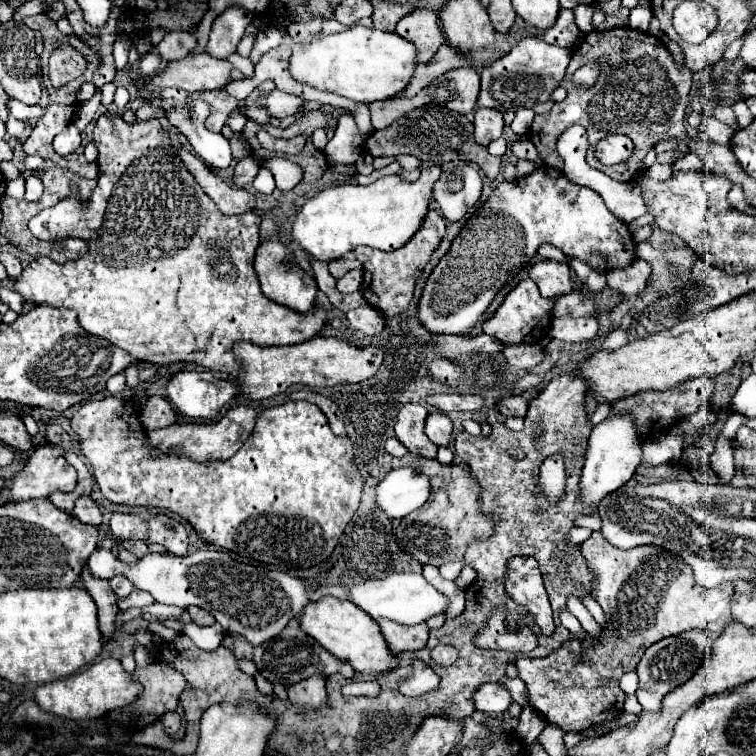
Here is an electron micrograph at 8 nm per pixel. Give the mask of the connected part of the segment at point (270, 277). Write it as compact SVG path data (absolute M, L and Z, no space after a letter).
M265 239L259 243L257 255L255 255L255 275L261 283L261 291L275 303L281 303L299 313L307 313L313 307L317 281L313 275L309 275L307 271L303 271L301 267L289 261L289 249L279 239Z

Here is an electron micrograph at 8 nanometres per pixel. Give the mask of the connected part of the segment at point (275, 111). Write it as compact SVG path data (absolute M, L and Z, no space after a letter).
M275 89L269 95L265 95L261 101L267 107L267 111L271 113L271 117L279 117L279 119L285 119L289 115L295 115L299 111L299 107L303 105L303 101L299 97L289 95L289 93L283 93L279 89Z

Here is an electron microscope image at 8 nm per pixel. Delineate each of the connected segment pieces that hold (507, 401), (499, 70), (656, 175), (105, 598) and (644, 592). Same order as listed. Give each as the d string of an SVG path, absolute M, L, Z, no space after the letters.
M513 395L513 397L503 397L495 403L497 413L501 413L503 417L525 417L527 413L527 401L521 395Z
M525 37L517 47L511 49L509 55L481 71L481 93L477 105L507 113L523 107L533 107L537 103L545 103L551 91L559 87L569 65L569 59L571 59L569 49L549 45L537 37Z
M655 163L653 167L647 169L647 175L649 175L649 178L659 181L667 181L672 174L672 166L669 164Z
M87 565L81 571L81 581L87 589L87 593L93 597L97 609L99 609L99 629L103 635L113 637L115 629L117 629L117 597L109 587L109 581L105 579L95 579L95 575L91 575L91 571L87 571Z
M595 531L581 545L581 553L595 567L597 579L593 589L601 597L599 603L607 621L615 621L615 627L609 625L601 641L589 635L585 641L569 639L545 659L515 661L519 677L529 691L529 705L551 725L573 733L617 719L623 713L625 693L619 689L619 679L623 673L637 669L649 645L691 629L721 633L731 619L729 605L733 597L733 583L707 589L695 581L691 567L679 555L655 545L623 551L607 543L601 531Z

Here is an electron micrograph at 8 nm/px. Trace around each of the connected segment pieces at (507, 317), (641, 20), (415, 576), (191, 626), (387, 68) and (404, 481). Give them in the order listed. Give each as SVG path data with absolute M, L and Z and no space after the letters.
M523 279L513 291L507 293L499 309L493 313L491 319L483 323L483 333L491 335L503 345L513 345L513 343L539 343L551 327L551 311L557 299L545 299L539 295L539 289L531 279Z
M637 6L630 12L629 26L631 29L635 29L641 32L647 32L652 17L653 13L651 8L643 8Z
M391 573L385 579L371 579L349 589L349 601L369 613L373 619L387 617L401 625L415 625L427 621L431 615L445 613L447 599L425 581L421 573Z
M187 623L181 629L181 633L187 635L197 647L201 647L205 651L213 651L215 647L219 647L223 643L223 637L225 637L225 631L219 623L209 625L209 627L199 627L195 623Z
M353 25L337 35L315 35L307 45L297 45L293 41L291 73L297 81L309 83L317 89L331 91L359 103L373 103L391 99L407 87L417 67L415 57L417 47L397 33Z
M415 467L393 469L377 487L377 507L389 519L405 517L419 509L431 493L431 483Z

